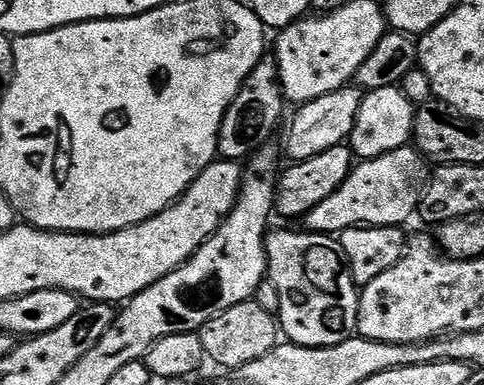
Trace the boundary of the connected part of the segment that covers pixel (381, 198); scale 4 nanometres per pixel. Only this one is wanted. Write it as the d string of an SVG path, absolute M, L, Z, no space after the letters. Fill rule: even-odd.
M414 147L389 151L389 155L381 155L377 159L359 161L339 189L307 213L306 228L312 233L338 235L359 225L406 226L406 221L416 216L428 176L428 162Z

